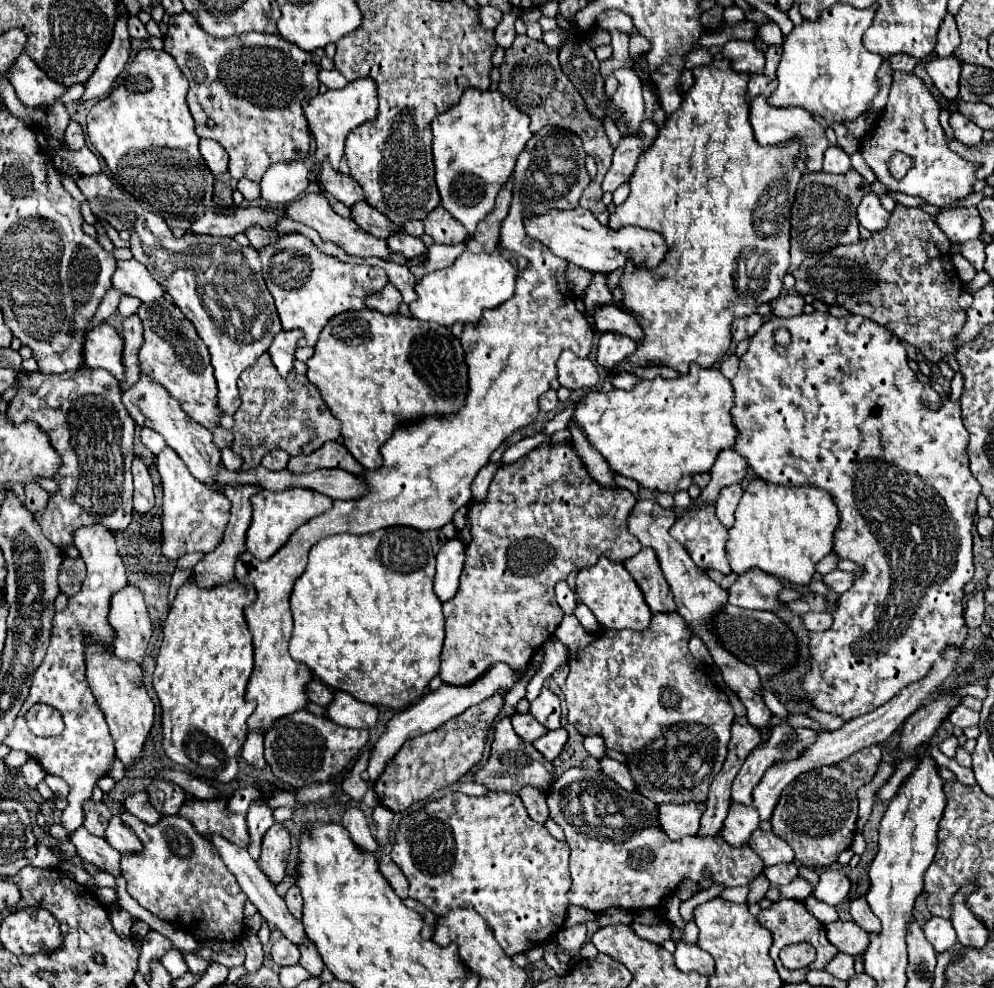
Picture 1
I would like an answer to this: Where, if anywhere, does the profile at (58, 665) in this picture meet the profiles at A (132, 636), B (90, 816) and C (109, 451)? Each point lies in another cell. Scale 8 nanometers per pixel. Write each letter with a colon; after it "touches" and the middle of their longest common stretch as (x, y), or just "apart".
A: touches (108, 613)
B: touches (82, 810)
C: touches (89, 525)

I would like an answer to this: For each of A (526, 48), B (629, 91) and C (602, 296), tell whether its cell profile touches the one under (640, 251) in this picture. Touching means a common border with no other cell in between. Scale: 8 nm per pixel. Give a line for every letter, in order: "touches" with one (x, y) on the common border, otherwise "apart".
A: touches (592, 215)
B: apart
C: touches (601, 273)

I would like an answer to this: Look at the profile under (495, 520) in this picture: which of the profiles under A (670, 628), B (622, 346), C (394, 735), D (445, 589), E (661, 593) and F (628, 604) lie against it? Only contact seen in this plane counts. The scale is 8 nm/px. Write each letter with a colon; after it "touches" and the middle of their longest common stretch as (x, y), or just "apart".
A: touches (558, 625)
B: apart
C: touches (485, 673)
D: touches (459, 577)
E: touches (633, 556)
F: touches (598, 560)

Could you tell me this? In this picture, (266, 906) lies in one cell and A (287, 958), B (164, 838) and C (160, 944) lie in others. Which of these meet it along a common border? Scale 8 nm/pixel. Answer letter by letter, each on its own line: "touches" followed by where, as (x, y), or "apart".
A: touches (290, 940)
B: touches (228, 868)
C: apart

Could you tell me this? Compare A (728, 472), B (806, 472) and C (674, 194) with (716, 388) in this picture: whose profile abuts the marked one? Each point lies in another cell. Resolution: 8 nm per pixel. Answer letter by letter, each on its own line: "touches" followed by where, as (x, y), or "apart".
A: touches (716, 457)
B: touches (730, 414)
C: touches (699, 366)

